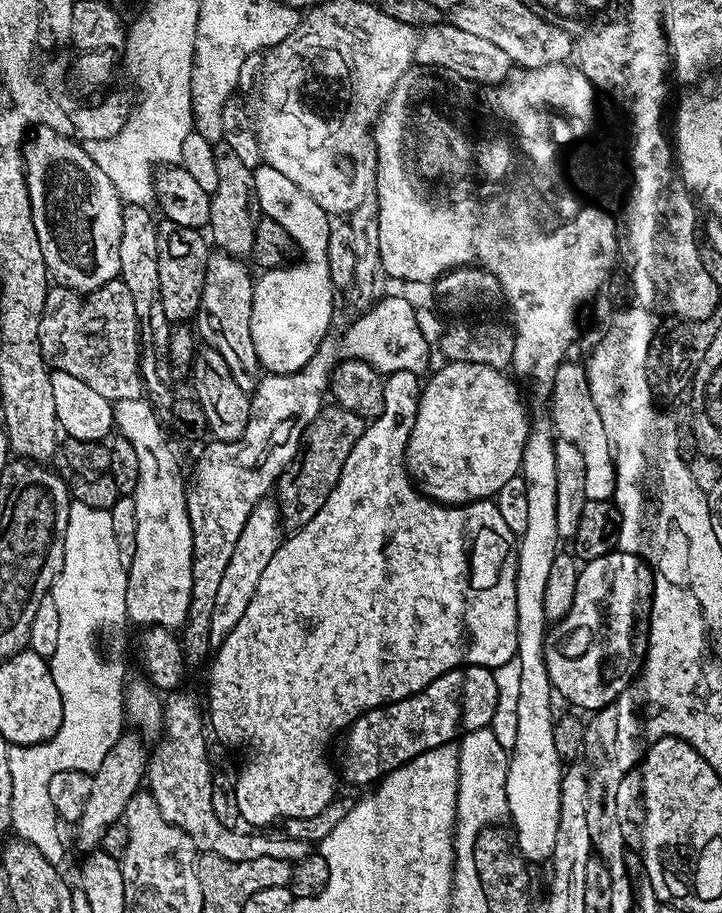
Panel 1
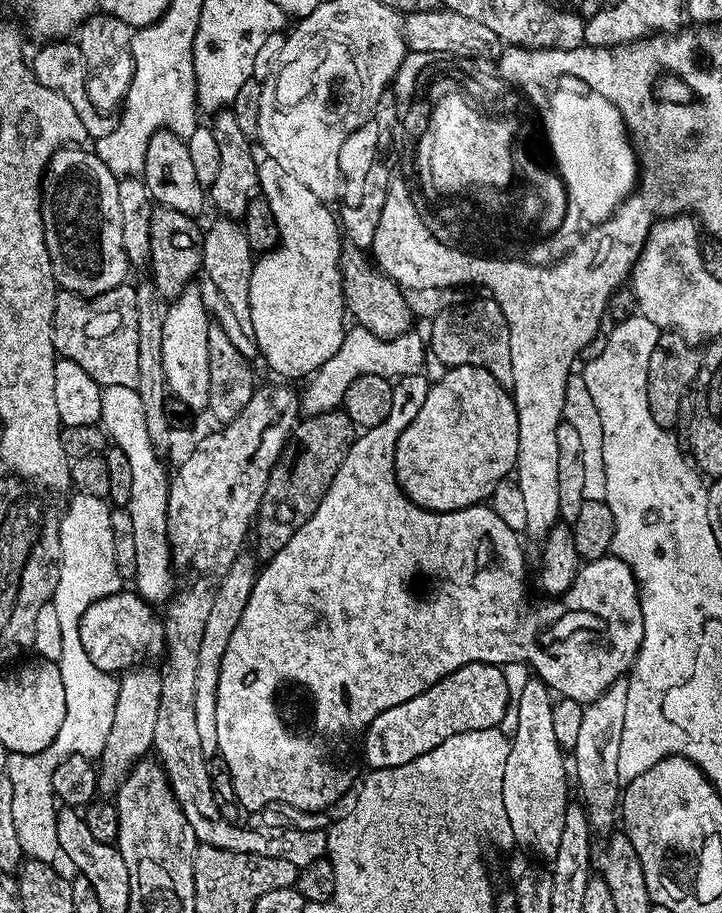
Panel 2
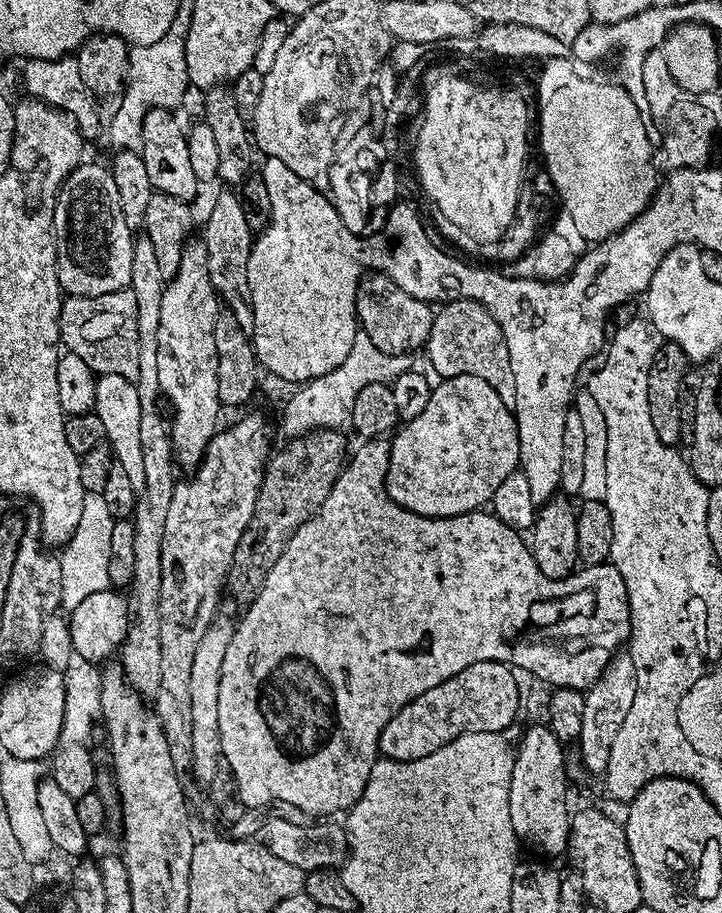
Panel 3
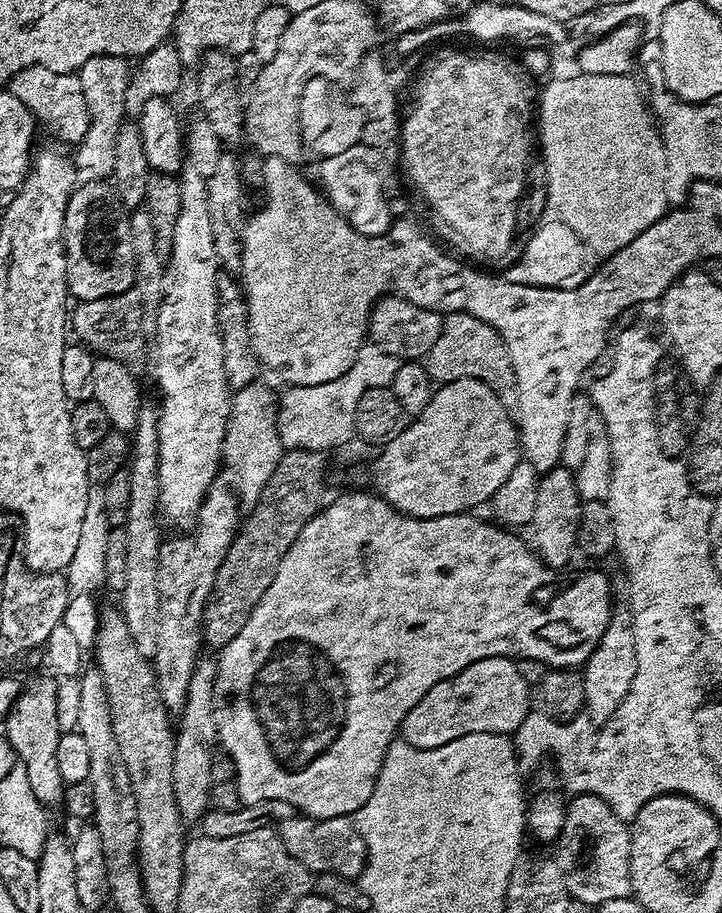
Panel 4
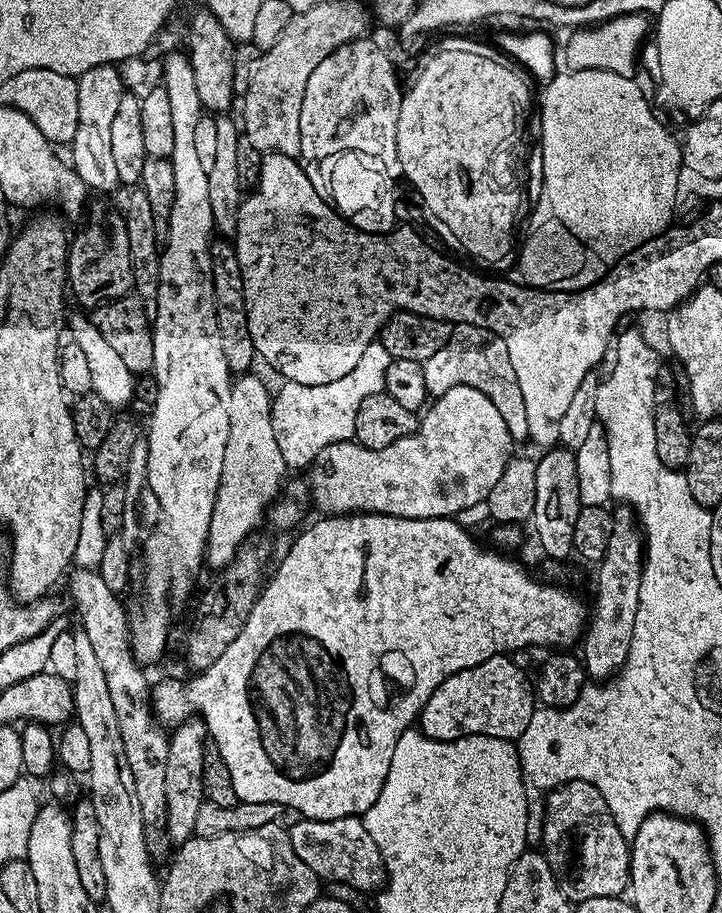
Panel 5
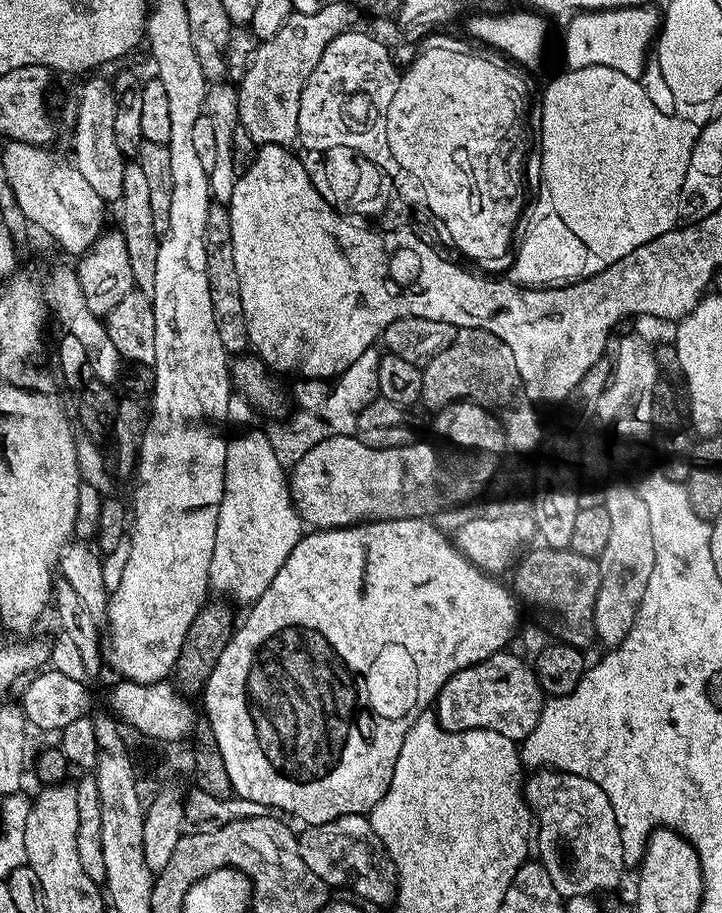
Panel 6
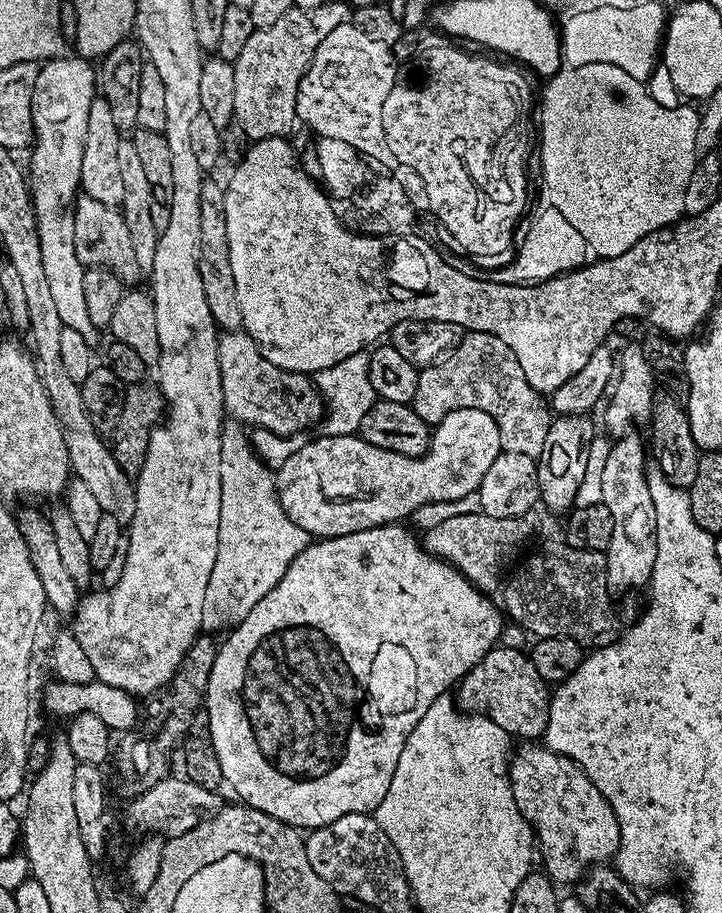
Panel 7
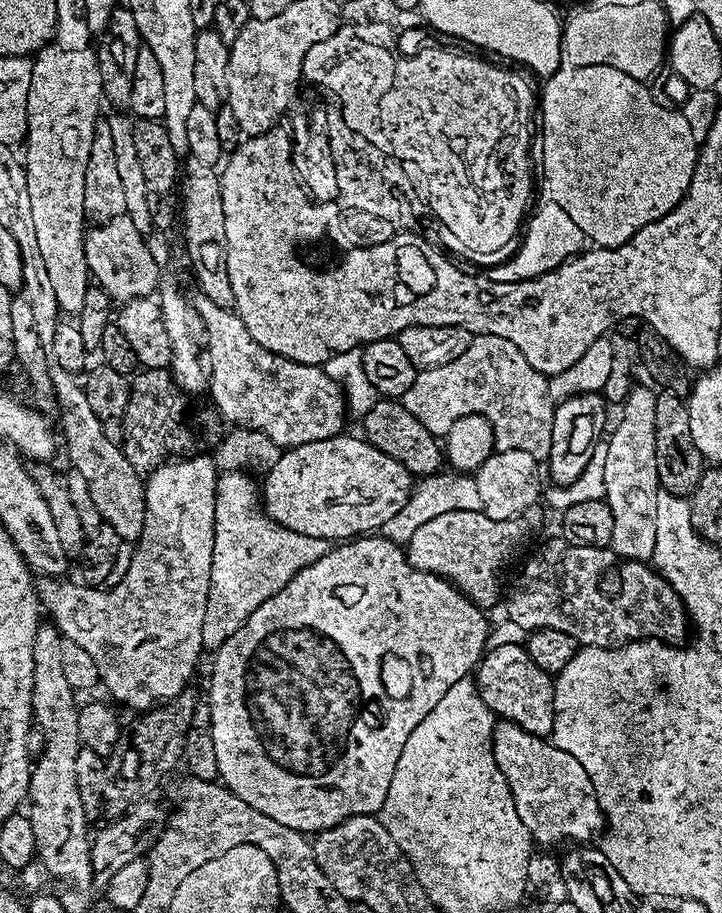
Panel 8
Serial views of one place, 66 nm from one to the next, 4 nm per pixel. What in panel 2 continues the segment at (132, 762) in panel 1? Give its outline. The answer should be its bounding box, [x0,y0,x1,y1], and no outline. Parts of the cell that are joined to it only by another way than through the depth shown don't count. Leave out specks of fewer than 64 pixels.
[98,666,162,794]

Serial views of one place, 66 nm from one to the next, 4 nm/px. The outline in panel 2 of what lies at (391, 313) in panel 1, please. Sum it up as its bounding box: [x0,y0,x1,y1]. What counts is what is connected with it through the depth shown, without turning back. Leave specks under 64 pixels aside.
[302,326,426,416]

